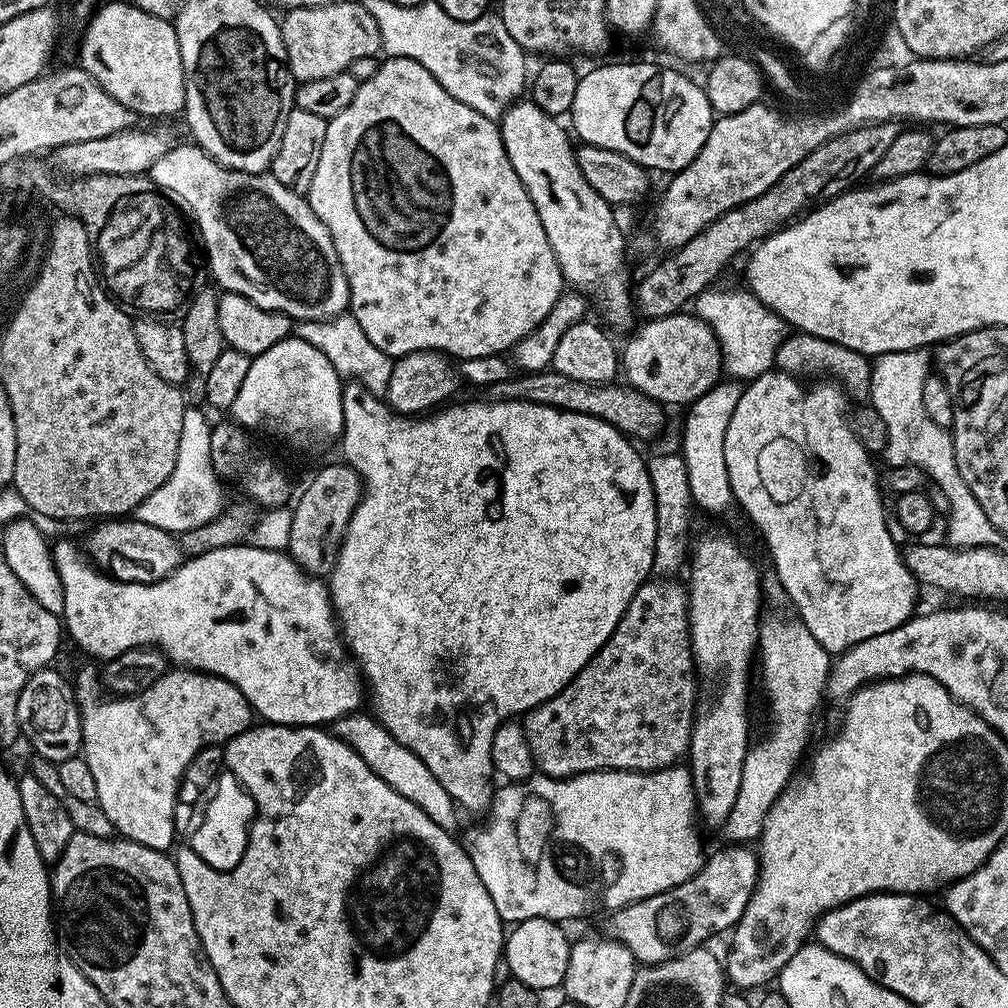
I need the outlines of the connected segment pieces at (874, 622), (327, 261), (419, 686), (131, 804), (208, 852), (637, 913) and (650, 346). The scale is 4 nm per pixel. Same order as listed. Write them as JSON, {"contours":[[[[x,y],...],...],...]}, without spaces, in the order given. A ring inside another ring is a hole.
{"contours":[[[[773,370],[756,377],[743,389],[738,406],[735,407],[734,414],[731,415],[730,426],[726,429],[725,438],[726,467],[733,490],[733,501],[738,505],[738,508],[740,504],[741,510],[752,519],[753,526],[760,531],[761,538],[768,543],[768,552],[772,555],[771,567],[777,570],[780,579],[779,587],[784,588],[789,602],[796,607],[795,615],[831,654],[842,653],[866,638],[886,634],[898,625],[911,620],[917,611],[916,591],[918,591],[918,585],[906,566],[901,545],[894,542],[890,536],[890,530],[887,529],[890,516],[888,512],[884,513],[884,500],[880,497],[882,484],[878,479],[878,472],[876,476],[875,466],[872,465],[874,456],[873,453],[865,450],[860,439],[856,437],[856,429],[850,423],[848,403],[850,403],[848,393],[831,379],[820,378],[815,382],[804,383],[797,377],[788,375],[787,371]]],[[[187,143],[180,144],[177,148],[176,145],[169,147],[168,152],[162,154],[162,158],[158,158],[158,162],[154,162],[154,166],[150,169],[150,175],[154,182],[158,182],[158,186],[162,186],[162,190],[174,190],[174,194],[180,195],[188,203],[189,209],[194,213],[194,224],[198,229],[198,236],[202,241],[203,251],[206,253],[206,264],[210,269],[211,279],[213,281],[216,279],[221,284],[221,289],[224,292],[242,294],[260,308],[265,308],[271,312],[281,312],[282,314],[291,316],[293,321],[296,322],[333,320],[338,316],[345,315],[350,308],[348,302],[350,298],[348,279],[342,270],[342,262],[338,258],[338,250],[334,250],[334,242],[330,238],[330,230],[326,230],[326,226],[320,221],[318,214],[314,214],[314,210],[308,205],[307,199],[301,193],[282,186],[282,182],[278,182],[278,178],[274,178],[270,174],[230,170],[226,166],[219,164],[210,154],[206,154],[201,148],[196,147],[195,143]]],[[[348,382],[344,384],[344,393],[342,394],[342,414],[344,415],[343,459],[359,474],[360,482],[364,486],[364,494],[350,518],[350,526],[346,530],[344,541],[340,544],[340,553],[336,559],[336,565],[331,570],[327,586],[332,597],[332,610],[336,614],[342,639],[351,659],[356,661],[366,681],[366,692],[370,697],[370,704],[372,700],[373,709],[371,708],[371,711],[374,713],[377,722],[386,730],[390,730],[390,734],[394,734],[394,738],[398,738],[398,742],[402,742],[402,746],[414,750],[414,754],[418,754],[418,758],[422,758],[422,762],[426,762],[430,774],[434,774],[434,778],[438,778],[438,782],[442,782],[446,794],[450,794],[450,798],[461,809],[464,807],[468,812],[481,812],[481,814],[484,814],[491,809],[494,795],[491,743],[494,740],[495,731],[505,721],[511,721],[513,718],[529,712],[530,709],[538,707],[542,702],[557,696],[593,660],[596,653],[600,651],[601,646],[612,637],[622,614],[626,614],[626,606],[630,606],[634,594],[642,587],[645,580],[653,575],[652,563],[654,562],[654,542],[656,541],[656,499],[654,498],[654,490],[650,482],[645,457],[642,458],[636,453],[635,446],[637,447],[637,445],[629,437],[604,420],[586,414],[578,414],[577,412],[564,412],[561,408],[551,408],[545,404],[522,402],[521,400],[481,398],[481,400],[474,401],[473,404],[455,404],[441,407],[431,414],[402,416],[399,412],[393,411],[381,397],[368,391],[362,383]]],[[[84,668],[77,674],[76,680],[74,676],[74,691],[76,705],[80,708],[80,729],[84,743],[82,755],[86,766],[90,766],[90,771],[94,773],[94,783],[98,786],[96,803],[123,839],[150,846],[159,852],[168,852],[173,847],[172,839],[178,836],[176,795],[186,766],[190,766],[198,750],[211,744],[223,746],[247,728],[253,727],[251,704],[233,684],[221,676],[191,670],[170,670],[158,678],[154,686],[137,692],[135,696],[113,698],[106,694],[97,669],[95,672],[92,668]]],[[[227,770],[221,771],[216,780],[212,795],[202,809],[202,815],[196,828],[190,834],[190,851],[198,854],[202,862],[206,862],[217,872],[228,872],[242,858],[248,845],[248,829],[251,828],[256,815],[256,803],[251,794],[241,786],[239,778]]],[[[723,846],[716,853],[709,855],[700,869],[686,882],[678,886],[668,888],[665,892],[659,892],[653,896],[647,896],[626,907],[613,911],[608,920],[607,935],[613,940],[626,946],[630,954],[641,965],[661,964],[667,960],[673,960],[675,956],[690,951],[691,948],[699,948],[711,936],[719,932],[727,933],[735,928],[742,918],[746,906],[750,902],[753,890],[756,889],[756,878],[760,875],[760,862],[755,851],[748,846]]],[[[681,310],[675,312],[672,316],[663,316],[657,320],[648,320],[647,322],[644,322],[644,325],[629,338],[628,345],[626,345],[625,348],[622,348],[622,376],[625,376],[623,379],[627,381],[631,387],[637,388],[642,394],[649,396],[651,400],[656,400],[659,404],[665,406],[671,406],[671,404],[683,404],[683,406],[689,406],[695,403],[696,400],[702,398],[707,391],[710,391],[712,387],[719,384],[722,380],[722,373],[724,372],[724,355],[720,352],[720,343],[714,334],[714,330],[706,321],[701,320],[699,316],[695,314],[689,314],[689,316],[687,316],[688,314],[687,311]]]]}

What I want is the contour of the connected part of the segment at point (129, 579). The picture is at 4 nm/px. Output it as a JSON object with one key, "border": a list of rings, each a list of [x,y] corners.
{"border":[[[108,518],[96,526],[97,528],[88,536],[87,555],[95,567],[107,570],[113,580],[120,580],[123,584],[156,584],[159,580],[171,576],[172,571],[179,568],[182,563],[179,539],[158,526],[150,526],[135,518]]]}

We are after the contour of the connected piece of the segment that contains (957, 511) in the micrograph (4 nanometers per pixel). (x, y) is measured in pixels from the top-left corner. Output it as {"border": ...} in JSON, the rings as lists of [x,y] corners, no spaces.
{"border":[[[927,347],[882,354],[872,360],[872,381],[870,382],[870,407],[882,414],[882,422],[886,422],[888,444],[882,456],[891,467],[914,466],[925,472],[933,485],[942,488],[949,498],[950,520],[986,521],[986,510],[978,506],[978,498],[970,494],[970,486],[962,482],[962,474],[958,474],[956,461],[957,445],[952,444],[952,432],[938,426],[926,414],[926,406],[922,406],[922,386],[926,386],[930,369],[934,360]]]}

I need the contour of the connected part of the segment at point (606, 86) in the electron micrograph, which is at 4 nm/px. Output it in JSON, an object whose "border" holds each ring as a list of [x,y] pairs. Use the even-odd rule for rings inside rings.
{"border":[[[604,64],[581,75],[578,91],[574,94],[574,106],[570,121],[583,143],[593,144],[606,150],[614,150],[630,158],[643,168],[667,174],[683,170],[702,150],[712,129],[714,113],[708,93],[688,76],[672,68],[659,68],[656,64]]]}

